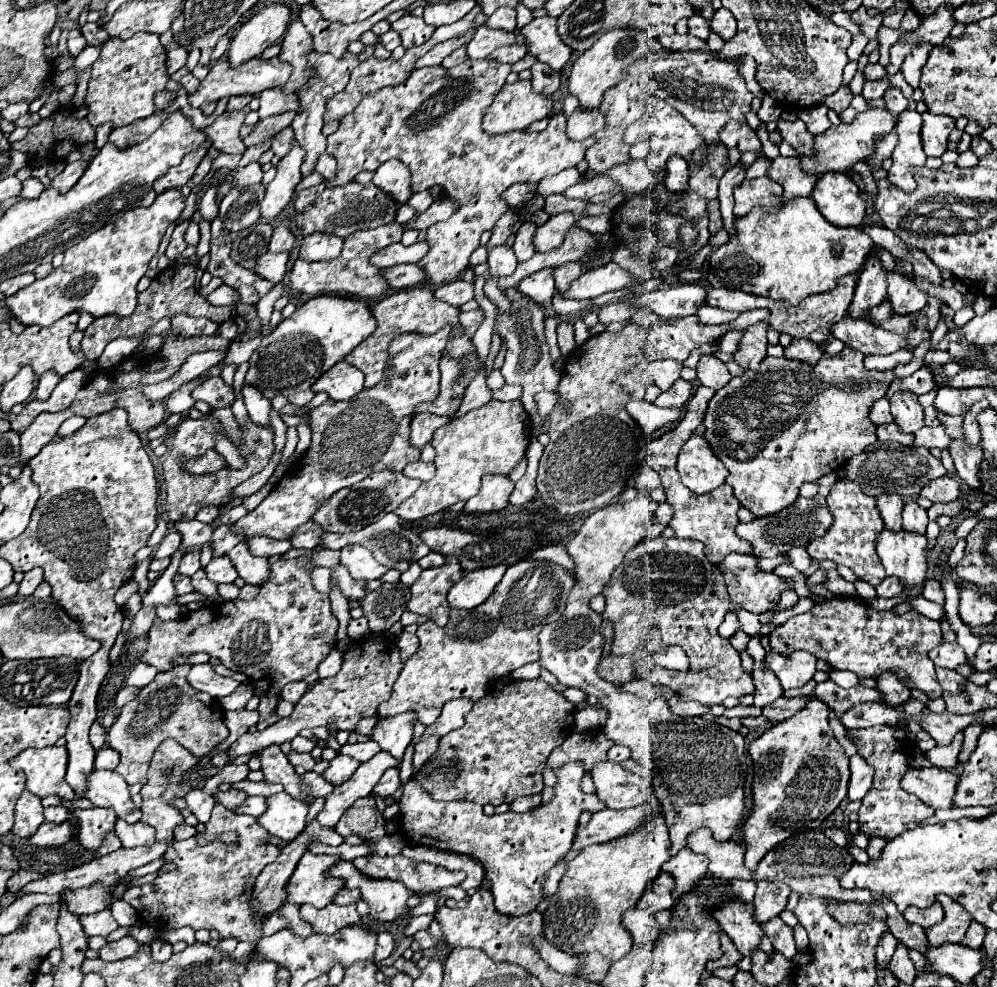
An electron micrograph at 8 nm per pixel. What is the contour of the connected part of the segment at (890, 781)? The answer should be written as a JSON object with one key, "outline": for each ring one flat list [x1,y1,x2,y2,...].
{"outline":[[875,725,867,729,847,729,847,737,857,745,861,757,875,769,873,787,863,799,863,805,859,809,859,827,869,837,883,837,891,841,899,833,907,829,909,823,919,823,929,817,933,817,935,809,919,801,919,797,901,787,903,775,911,769,911,751,917,747,915,743,899,741,895,735,895,727,891,725]]}

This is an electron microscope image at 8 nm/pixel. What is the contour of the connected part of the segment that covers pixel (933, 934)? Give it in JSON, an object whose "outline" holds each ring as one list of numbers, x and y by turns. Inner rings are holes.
{"outline":[[939,897,939,901,945,909,945,917,941,925,933,925,933,929,927,929,927,939,931,947,941,947,945,941,959,943,971,923,969,911,957,905,957,901,953,901,951,897]]}

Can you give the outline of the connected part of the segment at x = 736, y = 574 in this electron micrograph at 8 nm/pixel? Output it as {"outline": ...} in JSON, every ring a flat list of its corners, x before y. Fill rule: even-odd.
{"outline":[[729,554,719,565,723,571,727,591,731,597,731,609,743,605,753,613,765,613,779,601,781,591,787,589,785,581,773,573,757,569,757,559,752,555]]}

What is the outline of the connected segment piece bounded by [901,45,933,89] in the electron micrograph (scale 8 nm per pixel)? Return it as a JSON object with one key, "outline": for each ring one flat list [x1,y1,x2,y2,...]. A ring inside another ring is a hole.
{"outline":[[919,45,917,49,913,49,913,51,911,51,911,55,907,55,907,57,905,57,905,61,903,61,903,65,901,65,901,73,903,73,903,77,907,79,907,83,909,83,913,89,917,89,917,87,919,87,921,67,925,65,927,55,931,53,931,49,933,49,933,45,929,45,929,47]]}

